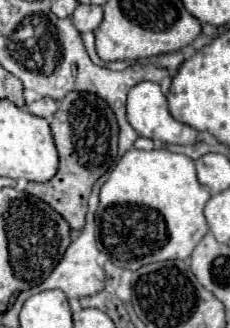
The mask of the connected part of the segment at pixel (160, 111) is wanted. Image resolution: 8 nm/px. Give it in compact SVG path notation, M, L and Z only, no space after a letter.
M141 82L129 90L127 96L127 120L137 130L139 136L159 140L163 144L183 144L191 146L199 142L199 132L193 126L187 126L183 122L177 122L169 110L167 110L167 98L161 92L157 82Z

